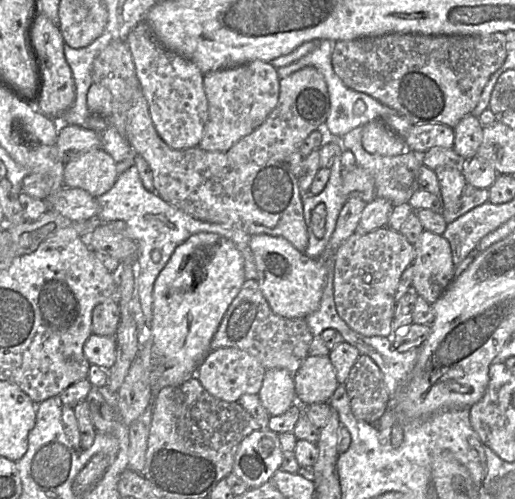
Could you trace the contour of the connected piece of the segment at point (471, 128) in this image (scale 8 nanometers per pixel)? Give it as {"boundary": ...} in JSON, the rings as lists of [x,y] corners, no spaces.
{"boundary":[[[471,112],[465,115],[453,130],[455,152],[466,160],[476,157],[483,140],[483,126],[479,119]]]}

